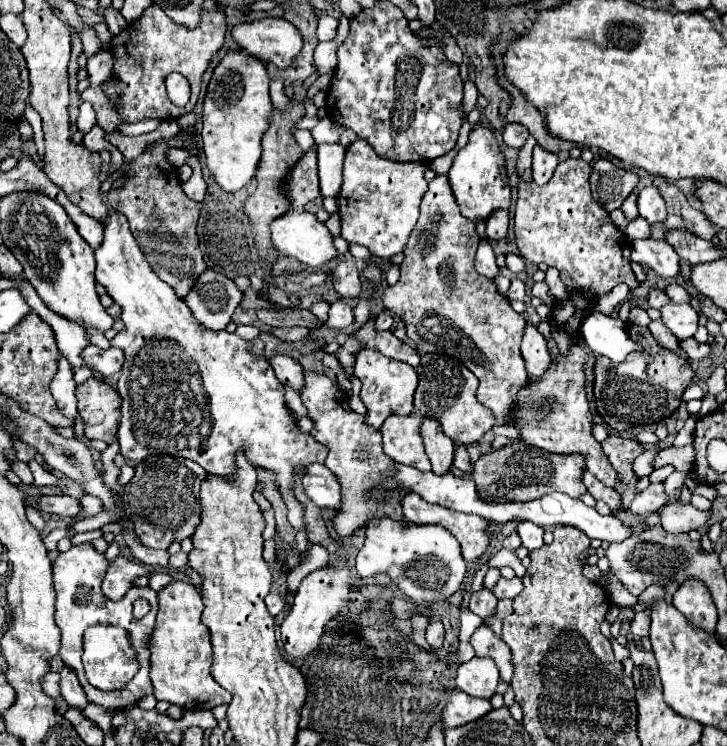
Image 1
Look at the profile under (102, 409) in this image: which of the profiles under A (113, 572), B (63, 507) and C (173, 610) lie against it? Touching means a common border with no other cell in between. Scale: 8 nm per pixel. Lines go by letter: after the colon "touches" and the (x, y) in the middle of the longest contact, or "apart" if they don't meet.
A: apart
B: apart
C: apart

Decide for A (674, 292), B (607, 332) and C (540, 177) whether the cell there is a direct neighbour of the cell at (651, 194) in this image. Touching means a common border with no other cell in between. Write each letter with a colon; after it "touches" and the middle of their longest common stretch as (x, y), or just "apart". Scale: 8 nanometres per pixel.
A: apart
B: apart
C: apart

